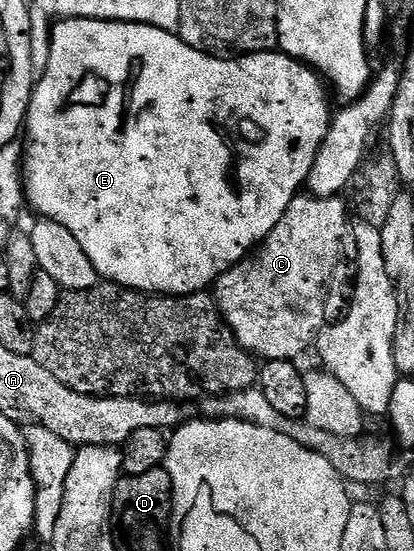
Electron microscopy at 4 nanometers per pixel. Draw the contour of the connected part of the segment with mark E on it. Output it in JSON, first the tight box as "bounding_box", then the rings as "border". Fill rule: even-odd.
{"bounding_box":[24,18,332,296],"border":[[[62,18],[50,32],[50,53],[46,69],[37,77],[24,125],[24,200],[43,220],[60,222],[72,230],[84,254],[96,266],[103,281],[164,296],[187,296],[207,291],[218,277],[245,260],[272,234],[284,210],[303,191],[312,162],[324,142],[332,119],[331,97],[321,76],[301,60],[281,50],[249,52],[247,56],[223,58],[188,46],[182,37],[147,24],[126,24],[123,20],[75,20]]]}

